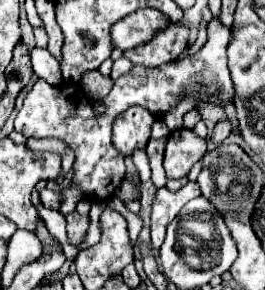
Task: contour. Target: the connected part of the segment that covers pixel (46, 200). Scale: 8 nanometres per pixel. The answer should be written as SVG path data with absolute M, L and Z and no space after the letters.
M42 190L40 192L40 200L42 200L42 204L46 206L46 208L54 208L54 210L58 210L58 206L60 206L60 192L58 190Z

